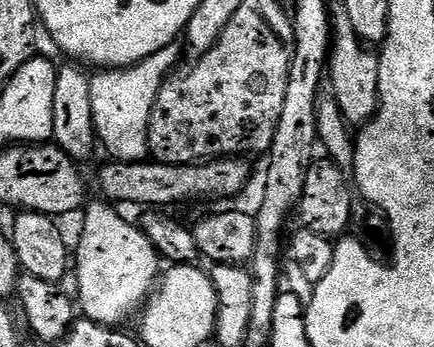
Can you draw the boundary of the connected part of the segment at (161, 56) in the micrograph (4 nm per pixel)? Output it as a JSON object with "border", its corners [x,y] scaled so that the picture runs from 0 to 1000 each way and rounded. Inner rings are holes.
{"border":[[[417,124],[378,133],[359,156],[332,167],[297,196],[247,196],[207,219],[212,259],[212,340],[224,401],[256,438],[260,458],[293,473],[316,473],[346,450],[341,352],[359,271],[373,254],[387,213],[403,205],[410,167],[424,156]]]}

